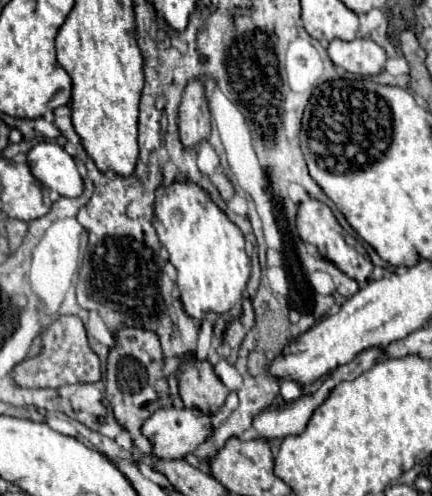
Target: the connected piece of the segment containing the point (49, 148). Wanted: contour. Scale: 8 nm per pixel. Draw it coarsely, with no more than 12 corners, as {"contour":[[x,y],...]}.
{"contour":[[55,142],[27,154],[33,176],[67,198],[83,194],[73,158]]}

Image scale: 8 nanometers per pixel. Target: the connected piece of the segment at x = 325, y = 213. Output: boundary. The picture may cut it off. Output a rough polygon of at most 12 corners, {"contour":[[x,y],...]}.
{"contour":[[319,200],[297,212],[303,242],[313,244],[359,284],[373,264]]}

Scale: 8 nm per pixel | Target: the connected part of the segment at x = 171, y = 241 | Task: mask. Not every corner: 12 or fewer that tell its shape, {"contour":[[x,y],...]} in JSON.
{"contour":[[193,182],[159,188],[153,224],[195,320],[239,318],[243,234]]}

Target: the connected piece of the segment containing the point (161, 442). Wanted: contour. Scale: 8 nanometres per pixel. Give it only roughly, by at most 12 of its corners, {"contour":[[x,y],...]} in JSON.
{"contour":[[159,408],[141,426],[161,460],[195,452],[211,420],[199,410]]}

